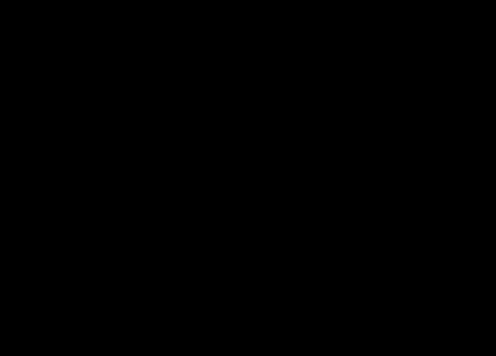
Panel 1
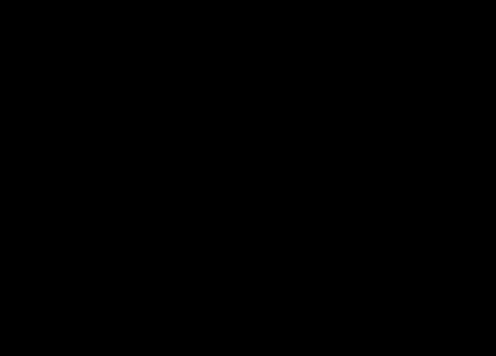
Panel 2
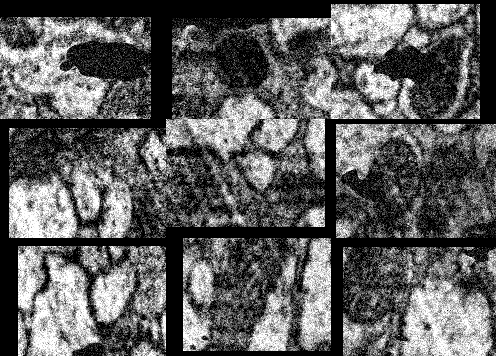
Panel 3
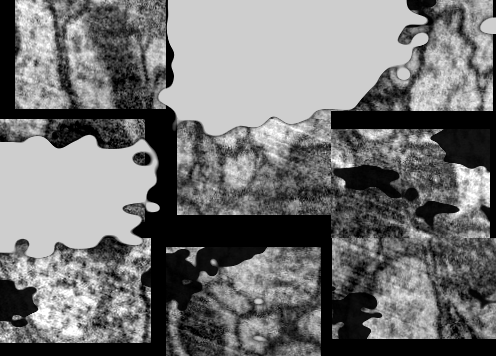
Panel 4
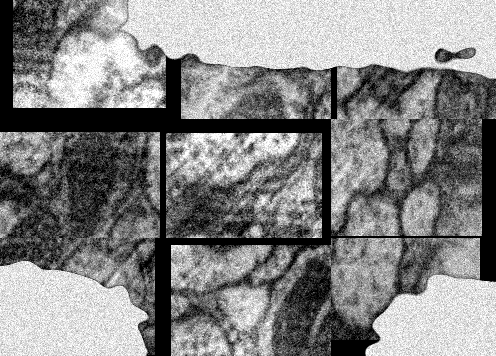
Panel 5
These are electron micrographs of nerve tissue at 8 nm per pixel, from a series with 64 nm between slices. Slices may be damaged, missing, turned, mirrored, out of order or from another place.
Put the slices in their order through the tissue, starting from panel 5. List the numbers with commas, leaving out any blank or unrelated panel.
5, 3, 4

